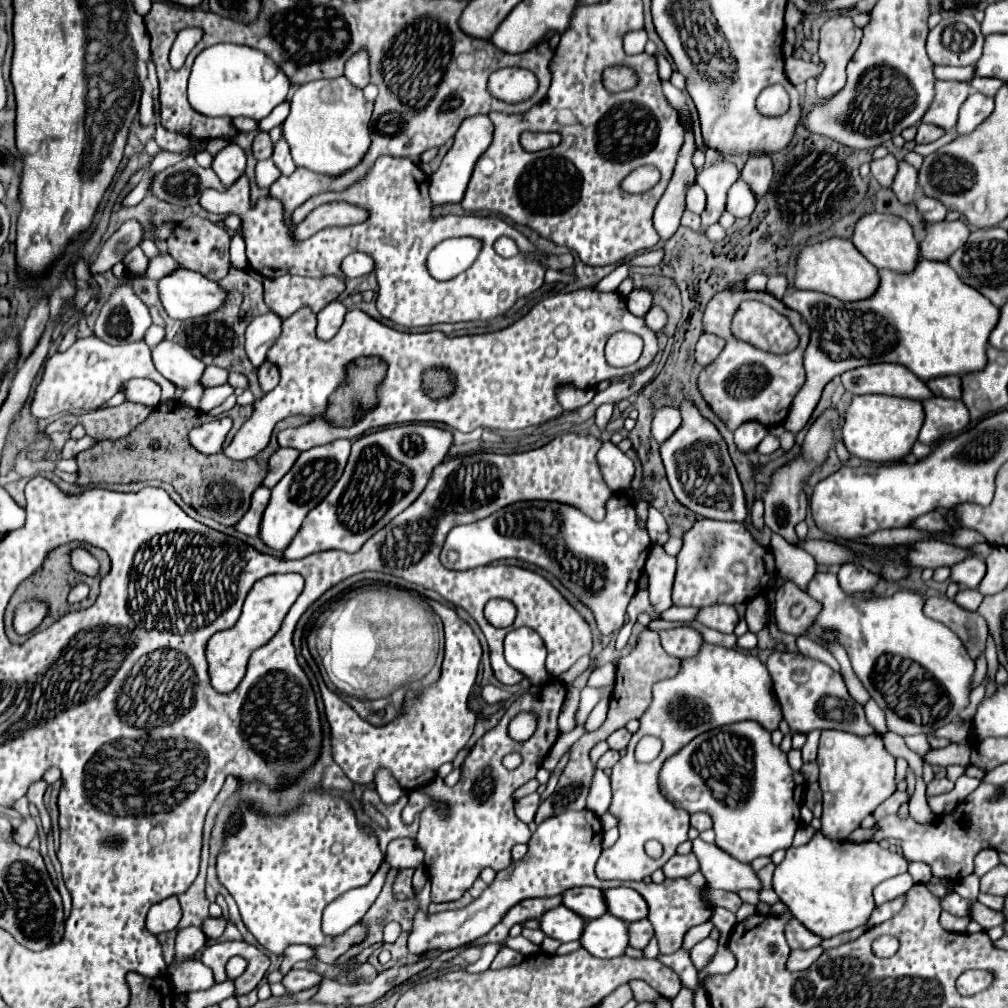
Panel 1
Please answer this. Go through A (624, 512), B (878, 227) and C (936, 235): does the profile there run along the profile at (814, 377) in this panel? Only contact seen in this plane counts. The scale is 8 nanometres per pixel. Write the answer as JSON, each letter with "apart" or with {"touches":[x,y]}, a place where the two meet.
{"A":"apart","B":{"touches":[899,271]},"C":{"touches":[933,259]}}

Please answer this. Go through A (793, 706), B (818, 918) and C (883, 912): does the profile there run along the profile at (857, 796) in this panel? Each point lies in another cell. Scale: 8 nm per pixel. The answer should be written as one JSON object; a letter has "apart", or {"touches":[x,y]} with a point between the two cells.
{"A":{"touches":[848,731]},"B":{"touches":[832,839]},"C":"apart"}

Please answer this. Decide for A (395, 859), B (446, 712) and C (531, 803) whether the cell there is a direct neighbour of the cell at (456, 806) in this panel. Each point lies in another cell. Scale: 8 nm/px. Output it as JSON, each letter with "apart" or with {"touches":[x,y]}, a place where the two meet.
{"A":{"touches":[420,849]},"B":{"touches":[428,783]},"C":{"touches":[516,814]}}

